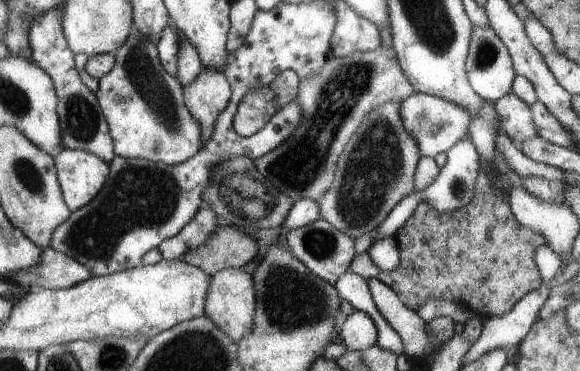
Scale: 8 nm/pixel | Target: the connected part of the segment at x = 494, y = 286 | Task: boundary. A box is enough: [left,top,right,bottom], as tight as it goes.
[348,165,546,322]

